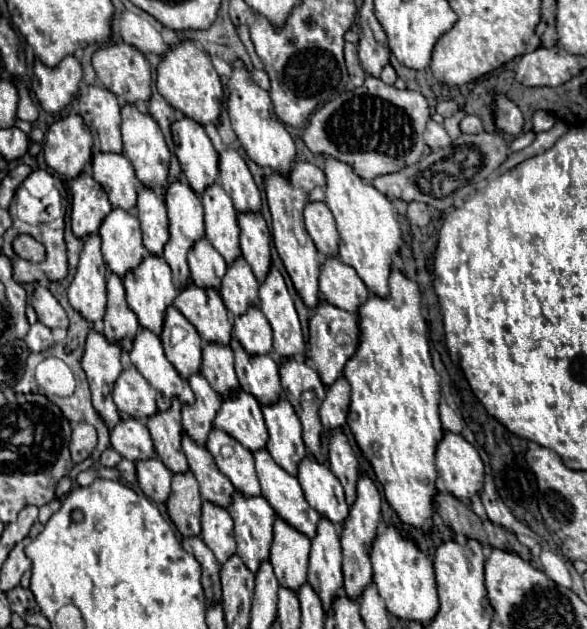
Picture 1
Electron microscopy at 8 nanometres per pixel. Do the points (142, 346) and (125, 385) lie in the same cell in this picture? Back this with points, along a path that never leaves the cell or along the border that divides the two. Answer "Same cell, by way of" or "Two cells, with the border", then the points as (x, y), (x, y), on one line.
Two cells, with the border (129, 364), (135, 366), (139, 373), (151, 384), (151, 387), (155, 389), (158, 410)

